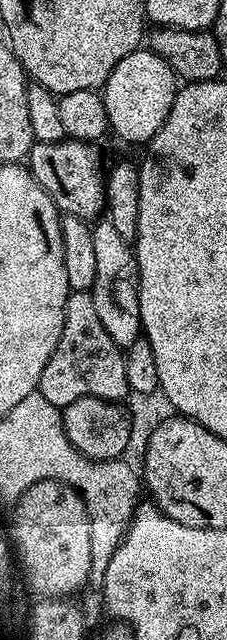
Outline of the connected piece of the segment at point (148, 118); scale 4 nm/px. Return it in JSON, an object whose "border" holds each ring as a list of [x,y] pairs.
{"border":[[[147,50],[126,54],[126,58],[114,66],[102,89],[111,135],[128,144],[147,145],[154,134],[158,134],[162,122],[166,122],[177,91],[178,77],[162,58],[158,58],[158,54]]]}

